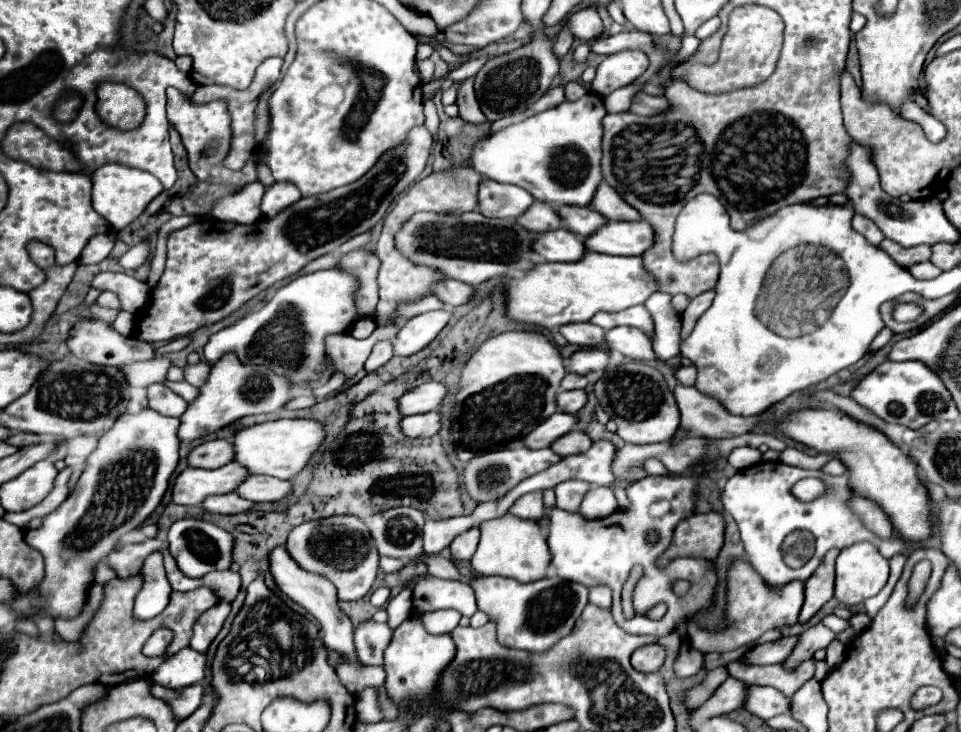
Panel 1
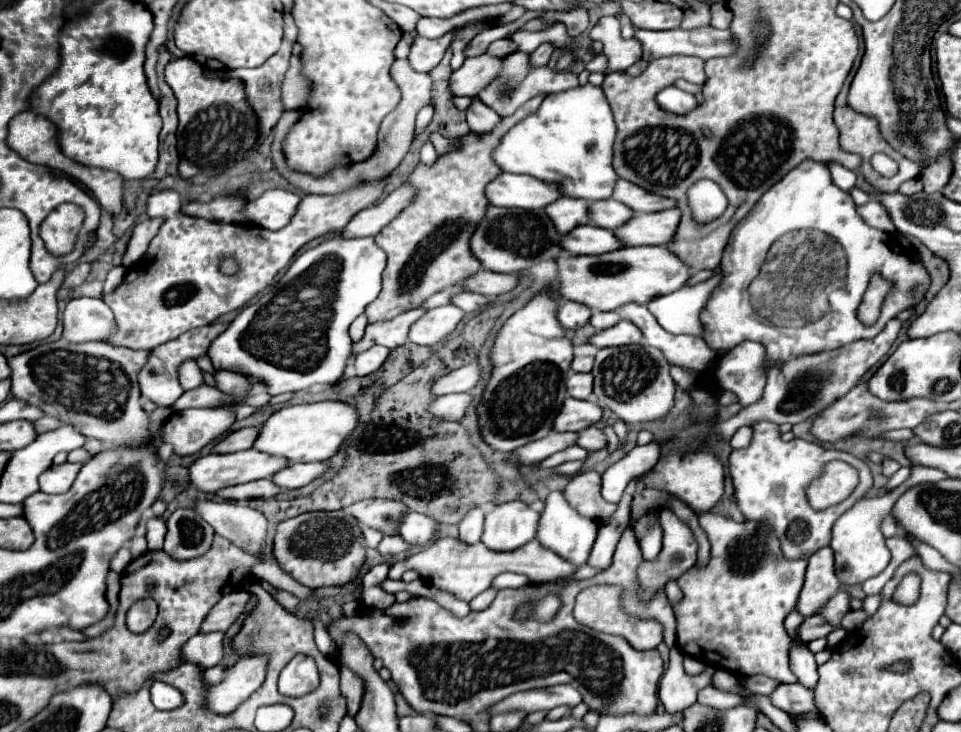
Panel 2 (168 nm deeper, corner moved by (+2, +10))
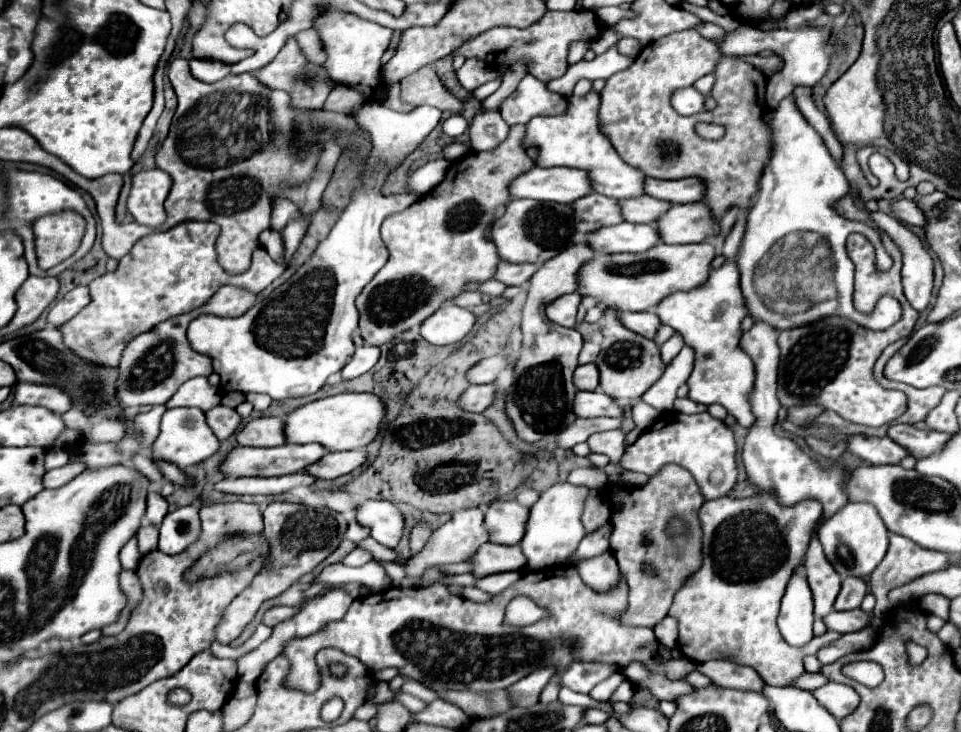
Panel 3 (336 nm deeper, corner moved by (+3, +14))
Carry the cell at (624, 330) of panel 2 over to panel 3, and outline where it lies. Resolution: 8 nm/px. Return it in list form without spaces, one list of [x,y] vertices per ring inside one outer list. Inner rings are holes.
[[[621,312],[619,320],[627,330],[645,338],[655,338],[657,328],[661,326],[661,320],[651,312]]]

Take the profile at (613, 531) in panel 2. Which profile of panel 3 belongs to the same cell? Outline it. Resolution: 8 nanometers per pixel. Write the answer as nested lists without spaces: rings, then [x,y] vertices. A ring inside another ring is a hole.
[[[611,522],[605,524],[605,526],[599,526],[599,528],[593,530],[593,532],[589,532],[589,534],[581,540],[581,544],[579,544],[575,556],[577,556],[577,558],[593,558],[593,556],[599,556],[599,554],[607,552],[607,550],[609,550],[611,532],[613,532],[613,524],[611,524]]]

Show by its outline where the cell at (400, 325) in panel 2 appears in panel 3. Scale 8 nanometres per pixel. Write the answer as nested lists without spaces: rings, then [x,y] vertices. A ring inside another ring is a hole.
[[[464,292],[453,299],[453,303],[464,308],[474,307],[486,303],[486,294],[478,292]]]

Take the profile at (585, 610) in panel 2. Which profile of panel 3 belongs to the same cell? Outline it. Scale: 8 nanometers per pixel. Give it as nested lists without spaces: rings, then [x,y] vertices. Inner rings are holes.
[[[675,464],[665,466],[663,472],[653,476],[653,480],[649,480],[645,486],[625,488],[613,494],[611,550],[629,586],[627,610],[621,614],[621,624],[655,628],[667,616],[673,596],[681,588],[681,584],[685,584],[685,580],[701,568],[703,532],[701,522],[697,518],[697,510],[703,502],[705,500],[693,476],[683,468],[677,468]],[[673,516],[679,516],[689,522],[689,536],[675,540],[665,536],[665,526]],[[645,564],[651,564],[657,570],[657,576],[645,572]]]

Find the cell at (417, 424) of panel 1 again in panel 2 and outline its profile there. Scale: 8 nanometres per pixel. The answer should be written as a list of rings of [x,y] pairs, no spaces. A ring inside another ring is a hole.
[[[470,392],[466,394],[446,394],[446,396],[438,396],[432,406],[430,412],[442,420],[462,420],[468,412],[468,408],[472,406],[474,396]]]

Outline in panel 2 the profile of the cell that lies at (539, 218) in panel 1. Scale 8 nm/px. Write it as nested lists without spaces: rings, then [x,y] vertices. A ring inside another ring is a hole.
[[[562,196],[546,206],[546,214],[556,224],[558,232],[572,232],[576,226],[590,224],[590,202],[580,198]]]

